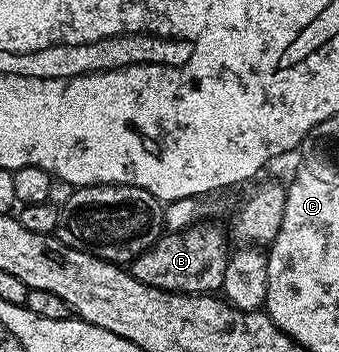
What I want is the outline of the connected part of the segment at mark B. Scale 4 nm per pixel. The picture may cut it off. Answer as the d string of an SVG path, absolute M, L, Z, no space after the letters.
M203 225L164 233L145 253L129 263L132 276L141 280L141 284L167 290L170 294L215 294L222 291L229 257L228 235L211 234L210 228Z

